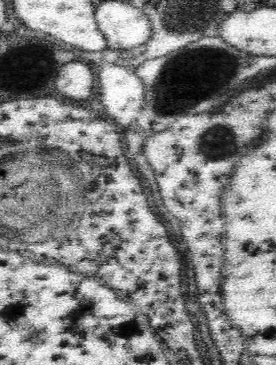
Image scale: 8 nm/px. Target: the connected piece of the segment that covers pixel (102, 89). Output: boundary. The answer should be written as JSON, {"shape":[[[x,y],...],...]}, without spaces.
{"shape":[[[117,64],[101,65],[99,71],[95,70],[99,77],[99,95],[105,107],[105,117],[117,125],[129,127],[137,121],[143,109],[143,83],[131,69]]]}

